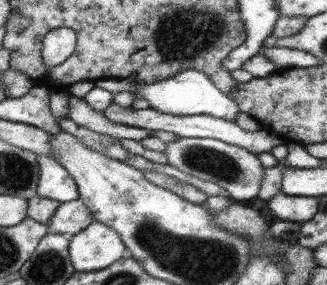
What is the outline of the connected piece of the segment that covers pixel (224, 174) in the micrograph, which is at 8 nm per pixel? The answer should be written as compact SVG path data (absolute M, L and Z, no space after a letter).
M176 137L176 140L166 145L166 150L163 152L166 155L166 164L180 172L192 175L202 181L212 181L212 184L224 189L230 198L238 201L256 197L258 194L264 168L252 153L210 138Z

